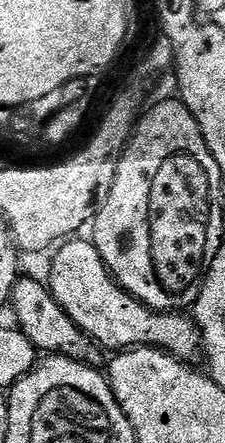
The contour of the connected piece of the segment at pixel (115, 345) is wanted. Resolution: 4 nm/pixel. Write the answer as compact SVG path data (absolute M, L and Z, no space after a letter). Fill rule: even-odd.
M83 237L64 242L54 252L56 255L51 263L49 290L61 309L73 317L92 343L100 348L108 347L111 353L133 347L158 347L160 351L168 351L184 361L195 361L198 355L200 358L203 335L190 314L154 311L137 301L112 277L94 242L87 240L86 243L79 238Z

